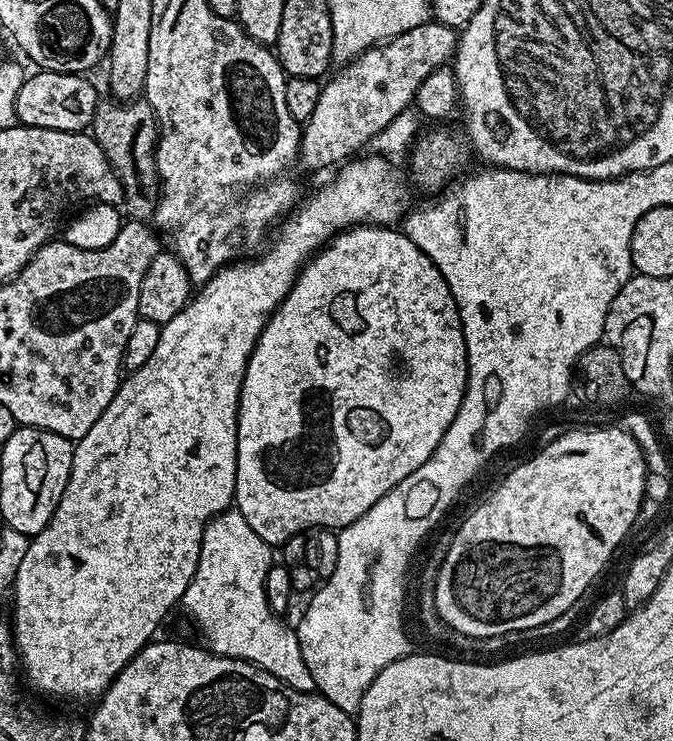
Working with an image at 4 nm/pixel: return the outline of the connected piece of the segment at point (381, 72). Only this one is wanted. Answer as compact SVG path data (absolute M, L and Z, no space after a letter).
M429 22L414 26L414 30L393 36L391 40L377 44L374 48L368 48L361 56L347 61L341 67L344 69L333 80L323 81L318 107L308 119L308 123L303 125L300 133L299 167L320 172L331 164L339 165L347 158L353 157L357 153L355 151L363 144L371 145L376 137L386 130L386 126L394 122L394 118L398 118L413 107L422 82L426 82L426 78L430 78L430 74L436 68L445 67L455 57L457 39L457 29L439 22Z

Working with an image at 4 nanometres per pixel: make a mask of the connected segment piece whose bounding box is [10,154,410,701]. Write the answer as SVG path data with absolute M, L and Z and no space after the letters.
M380 154L375 155L368 156L365 160L349 159L339 169L341 172L333 178L332 184L322 185L313 196L305 195L299 207L284 217L262 254L257 255L255 259L248 258L243 262L230 264L227 268L221 268L205 284L199 285L188 305L178 314L174 314L170 322L162 325L154 354L146 359L142 367L121 379L120 388L114 394L110 406L102 410L102 418L98 418L98 422L94 422L94 426L86 430L81 440L75 441L72 450L72 473L66 482L66 490L62 490L62 498L48 525L29 539L29 549L22 559L22 564L17 568L15 583L10 588L10 595L16 599L16 609L12 612L10 627L14 633L16 650L20 653L23 675L27 683L28 680L32 683L34 691L41 692L44 696L61 696L64 700L95 701L104 695L117 674L130 662L130 658L134 658L134 654L138 654L159 633L156 631L159 630L160 623L167 618L168 611L183 601L186 586L190 586L196 573L205 526L219 512L229 511L236 498L236 419L240 413L240 391L248 360L260 341L266 322L294 286L296 277L300 275L300 269L306 261L315 256L337 232L362 224L396 226L409 211L407 182L392 169L392 164L388 161L391 159Z

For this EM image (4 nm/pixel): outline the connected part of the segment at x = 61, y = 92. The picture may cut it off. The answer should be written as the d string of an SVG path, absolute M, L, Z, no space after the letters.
M36 70L25 79L16 99L16 119L25 128L49 128L63 132L83 132L91 125L98 95L89 77L74 72Z

